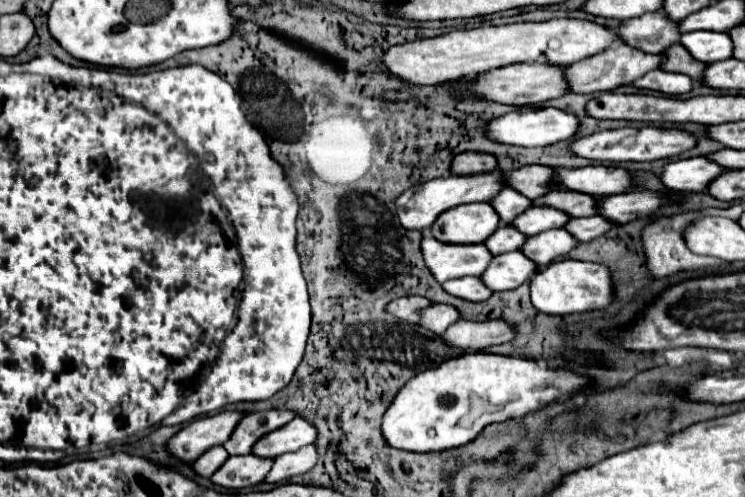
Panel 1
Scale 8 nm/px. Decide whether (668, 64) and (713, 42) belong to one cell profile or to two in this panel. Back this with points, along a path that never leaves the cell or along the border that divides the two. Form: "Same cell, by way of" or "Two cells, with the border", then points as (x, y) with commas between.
Two cells, with the border (679, 42), (697, 61), (706, 64)

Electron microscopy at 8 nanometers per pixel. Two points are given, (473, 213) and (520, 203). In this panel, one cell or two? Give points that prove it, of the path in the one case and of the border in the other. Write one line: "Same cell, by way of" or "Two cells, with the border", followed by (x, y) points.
Two cells, with the border (489, 202), (491, 204), (491, 207), (495, 210), (495, 213), (499, 216), (500, 224)

